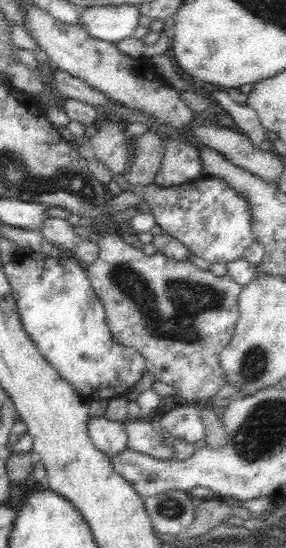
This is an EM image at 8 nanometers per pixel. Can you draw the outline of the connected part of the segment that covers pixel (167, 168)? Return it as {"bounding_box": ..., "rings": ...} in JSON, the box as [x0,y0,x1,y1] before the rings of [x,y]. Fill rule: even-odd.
{"bounding_box":[156,136,204,187],"rings":[[[177,136],[164,140],[164,147],[164,161],[159,175],[156,175],[156,184],[170,187],[204,176],[202,157],[194,146]]]}

